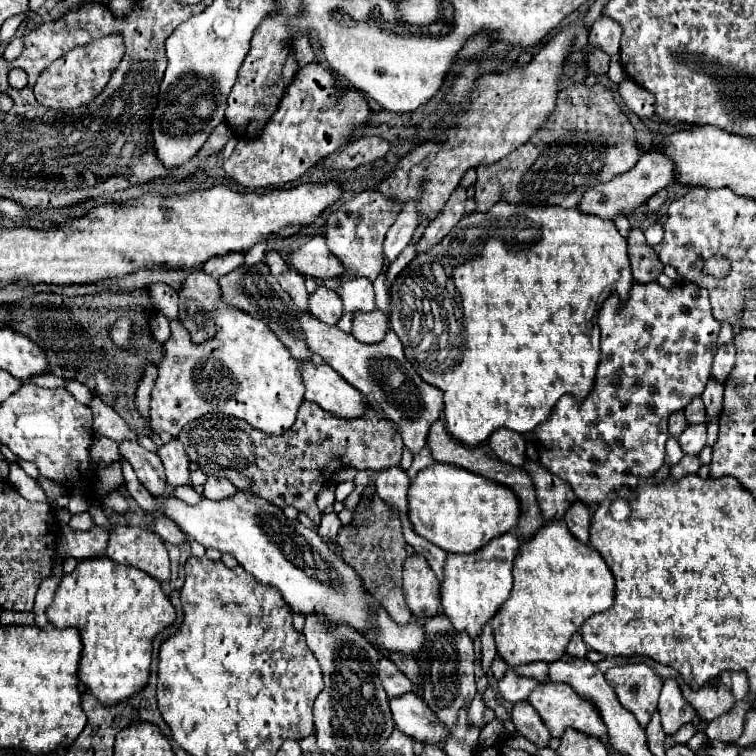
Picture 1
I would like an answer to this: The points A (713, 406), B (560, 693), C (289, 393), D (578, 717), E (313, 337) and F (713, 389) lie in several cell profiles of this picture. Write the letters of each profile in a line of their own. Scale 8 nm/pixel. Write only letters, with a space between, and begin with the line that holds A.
A F
B D
C
E

